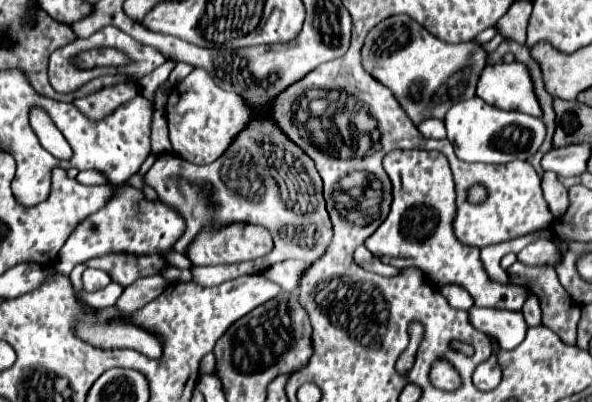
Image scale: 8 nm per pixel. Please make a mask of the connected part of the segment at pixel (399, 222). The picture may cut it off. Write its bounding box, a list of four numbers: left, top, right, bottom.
[365,151,527,311]

